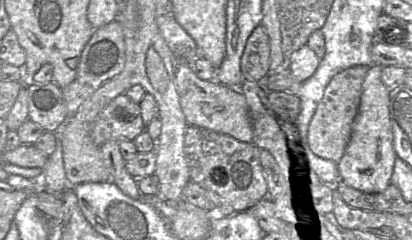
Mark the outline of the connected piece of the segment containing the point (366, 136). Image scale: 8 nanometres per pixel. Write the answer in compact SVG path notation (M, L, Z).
M372 64L362 84L362 94L352 132L344 155L337 162L339 179L365 193L383 192L391 183L396 153L389 118L389 94L381 80L383 66Z

